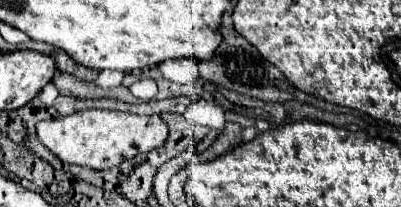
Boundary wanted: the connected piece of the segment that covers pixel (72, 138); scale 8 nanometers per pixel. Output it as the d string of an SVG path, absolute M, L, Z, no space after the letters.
M82 110L64 118L36 124L40 142L62 162L106 170L138 154L160 148L168 138L168 126L160 116L136 116L112 110Z

